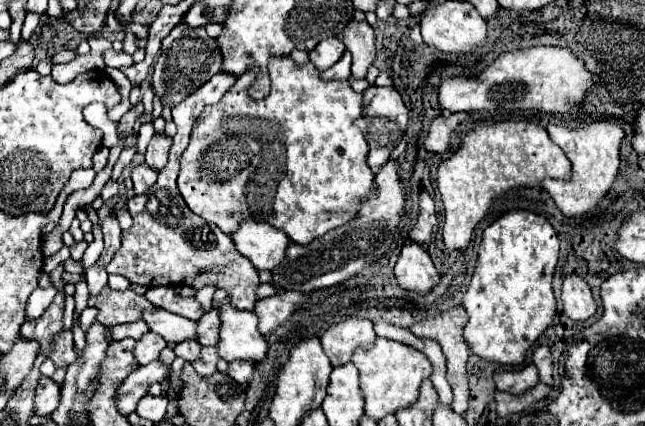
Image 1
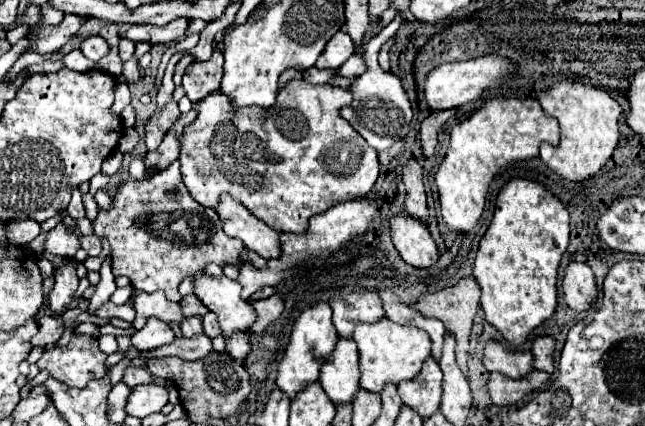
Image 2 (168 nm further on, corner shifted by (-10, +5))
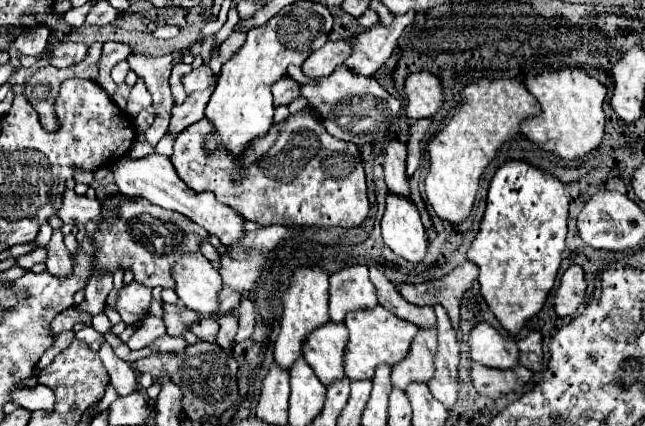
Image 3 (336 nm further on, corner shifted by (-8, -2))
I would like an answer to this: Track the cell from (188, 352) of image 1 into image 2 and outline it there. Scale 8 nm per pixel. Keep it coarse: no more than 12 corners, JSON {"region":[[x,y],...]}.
{"region":[[185,317],[179,323],[183,337],[203,333],[201,317]]}

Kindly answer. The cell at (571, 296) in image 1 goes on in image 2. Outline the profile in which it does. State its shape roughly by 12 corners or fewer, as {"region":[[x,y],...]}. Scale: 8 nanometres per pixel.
{"region":[[569,263],[563,297],[583,313],[597,301],[597,285],[587,263]]}

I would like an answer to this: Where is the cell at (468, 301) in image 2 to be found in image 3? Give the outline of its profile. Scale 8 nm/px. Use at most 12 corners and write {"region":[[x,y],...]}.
{"region":[[467,260],[439,280],[403,284],[399,292],[415,306],[441,302],[459,332],[461,302],[477,280]]}

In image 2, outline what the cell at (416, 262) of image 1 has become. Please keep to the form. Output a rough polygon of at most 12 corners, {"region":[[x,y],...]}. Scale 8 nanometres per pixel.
{"region":[[389,217],[391,241],[405,263],[433,267],[439,251],[427,225]]}

